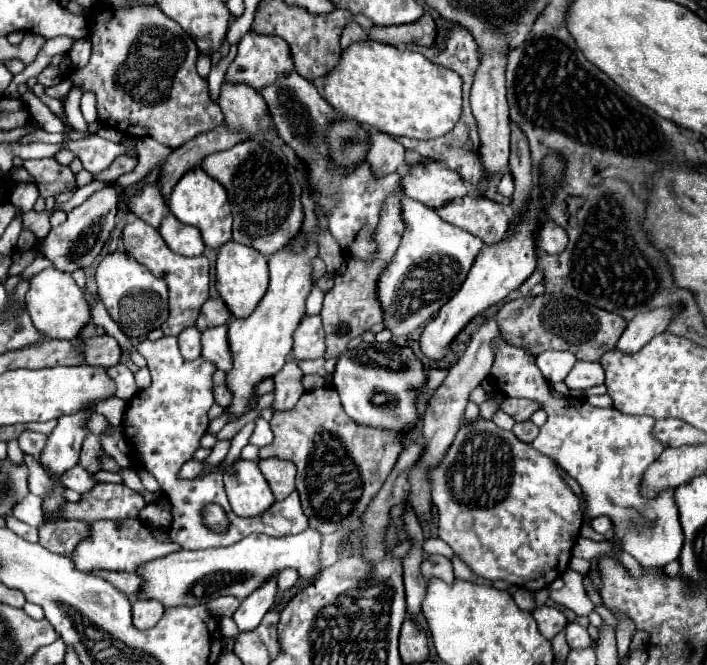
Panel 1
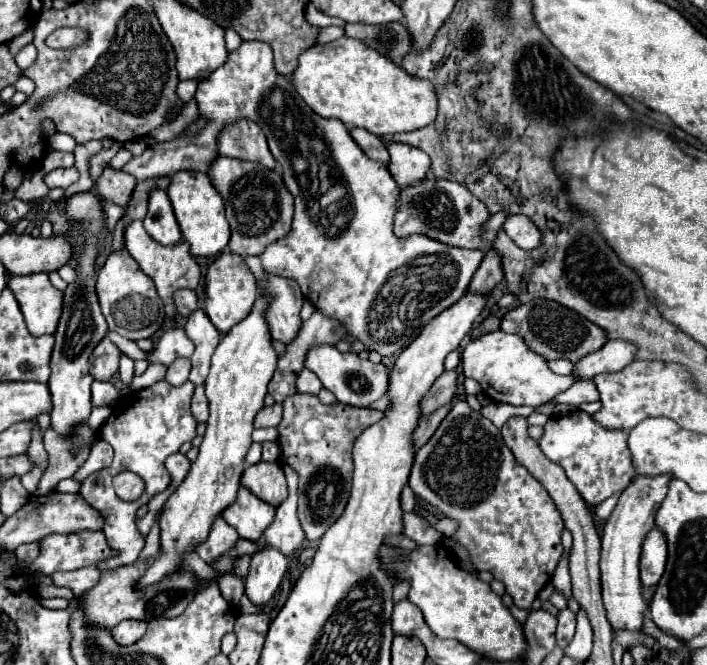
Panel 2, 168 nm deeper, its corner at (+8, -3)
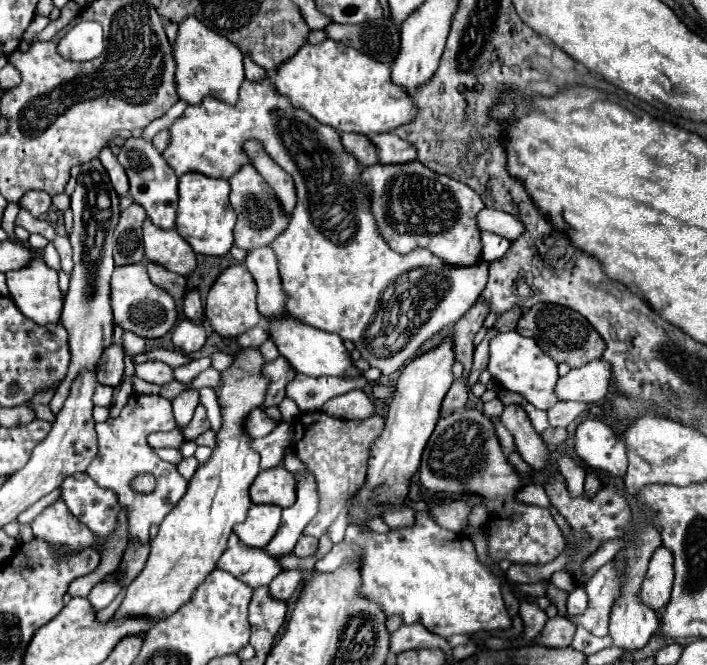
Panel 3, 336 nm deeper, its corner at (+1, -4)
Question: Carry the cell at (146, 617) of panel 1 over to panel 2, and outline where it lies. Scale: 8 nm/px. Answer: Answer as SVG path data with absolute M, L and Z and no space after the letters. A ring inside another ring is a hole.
M122 621L120 625L116 625L116 629L112 629L112 635L120 645L130 645L138 641L144 633L146 633L144 621Z

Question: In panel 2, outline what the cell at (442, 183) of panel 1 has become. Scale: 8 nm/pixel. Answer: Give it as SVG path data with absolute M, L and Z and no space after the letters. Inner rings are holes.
M390 143L388 151L392 155L388 169L400 189L406 189L414 183L420 183L430 173L430 157L416 147L404 143Z

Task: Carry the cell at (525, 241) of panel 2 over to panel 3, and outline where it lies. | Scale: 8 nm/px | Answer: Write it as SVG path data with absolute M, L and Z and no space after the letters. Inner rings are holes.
M483 208L477 214L477 226L481 232L493 232L493 234L499 234L507 240L519 238L521 232L525 230L523 224L515 216L505 214L501 210L491 210L491 208Z

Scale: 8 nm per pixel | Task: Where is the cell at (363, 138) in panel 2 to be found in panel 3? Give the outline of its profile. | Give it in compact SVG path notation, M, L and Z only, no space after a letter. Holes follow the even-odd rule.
M341 134L341 142L343 142L343 148L349 154L353 154L361 166L377 164L375 146L371 144L371 140L367 136L363 136L363 134Z

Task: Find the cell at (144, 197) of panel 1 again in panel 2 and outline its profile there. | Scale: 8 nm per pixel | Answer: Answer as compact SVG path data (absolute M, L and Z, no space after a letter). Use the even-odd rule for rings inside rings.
M108 165L104 167L102 177L98 179L100 195L106 201L110 201L110 203L114 203L114 205L118 205L122 209L128 207L128 197L132 197L134 187L136 187L136 179L132 175L122 173L118 169L112 169Z

